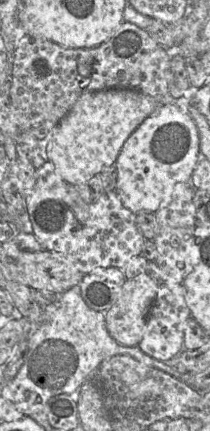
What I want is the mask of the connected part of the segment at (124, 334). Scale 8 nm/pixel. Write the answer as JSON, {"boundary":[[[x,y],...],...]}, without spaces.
{"boundary":[[[146,273],[124,281],[116,301],[104,313],[106,328],[117,343],[127,347],[138,346],[159,283]]]}

